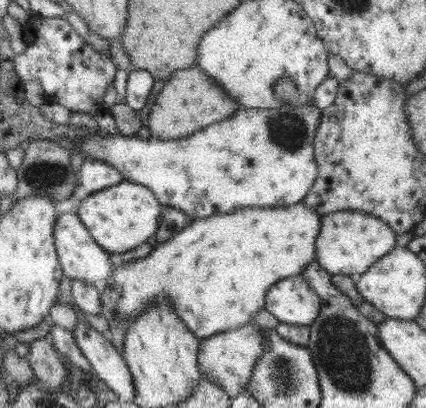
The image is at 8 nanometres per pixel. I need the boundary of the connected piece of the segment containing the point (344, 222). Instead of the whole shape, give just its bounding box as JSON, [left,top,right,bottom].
[316,211,397,279]

